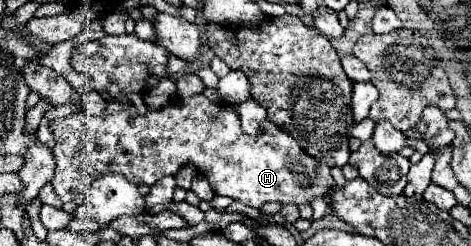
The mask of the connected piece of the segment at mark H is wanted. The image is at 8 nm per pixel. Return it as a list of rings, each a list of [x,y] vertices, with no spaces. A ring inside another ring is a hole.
[[[198,94],[190,98],[174,96],[166,108],[156,112],[150,110],[146,116],[140,116],[136,108],[122,108],[114,100],[108,100],[106,110],[108,114],[102,118],[86,114],[86,110],[82,110],[74,116],[66,116],[62,120],[50,122],[56,140],[56,146],[52,150],[56,160],[52,186],[62,202],[76,200],[76,196],[90,186],[94,174],[122,172],[126,180],[130,180],[136,186],[140,184],[152,186],[160,178],[176,174],[184,164],[194,164],[208,178],[214,192],[240,200],[242,204],[252,208],[260,208],[262,204],[272,200],[300,206],[300,204],[310,204],[314,198],[328,198],[332,192],[334,178],[324,162],[314,160],[308,152],[300,148],[300,144],[290,134],[278,130],[278,126],[274,126],[272,122],[266,122],[266,126],[262,126],[264,128],[262,138],[250,138],[248,134],[242,132],[238,116],[230,108],[230,104],[210,102],[206,96]]]

